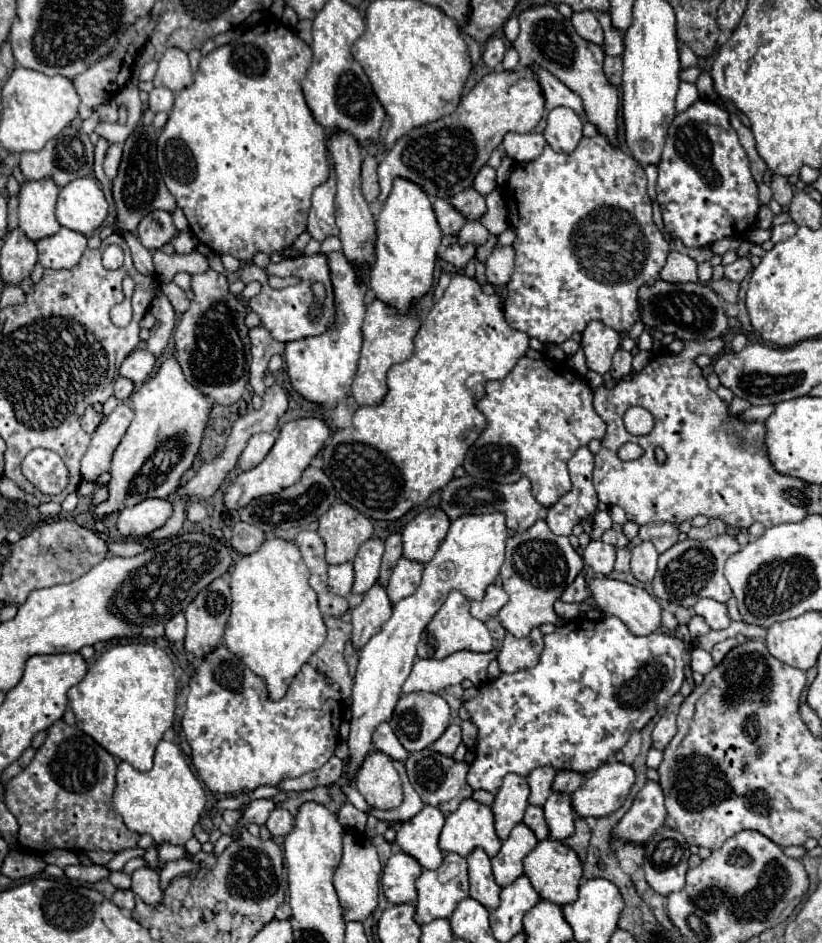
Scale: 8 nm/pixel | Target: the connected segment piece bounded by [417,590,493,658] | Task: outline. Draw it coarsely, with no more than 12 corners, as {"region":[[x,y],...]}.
{"region":[[453,590],[417,644],[419,658],[491,652],[487,626]]}

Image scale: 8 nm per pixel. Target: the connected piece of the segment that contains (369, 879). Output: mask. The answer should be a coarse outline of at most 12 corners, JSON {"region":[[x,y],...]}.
{"region":[[365,834],[343,836],[333,874],[345,922],[377,908],[381,864]]}

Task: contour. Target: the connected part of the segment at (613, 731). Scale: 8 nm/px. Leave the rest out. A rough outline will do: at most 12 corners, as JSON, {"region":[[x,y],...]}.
{"region":[[615,616],[545,636],[483,684],[467,784],[597,770],[691,652]]}

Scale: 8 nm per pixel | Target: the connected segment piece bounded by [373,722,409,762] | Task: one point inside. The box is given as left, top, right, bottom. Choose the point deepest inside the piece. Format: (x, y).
(383, 739)

